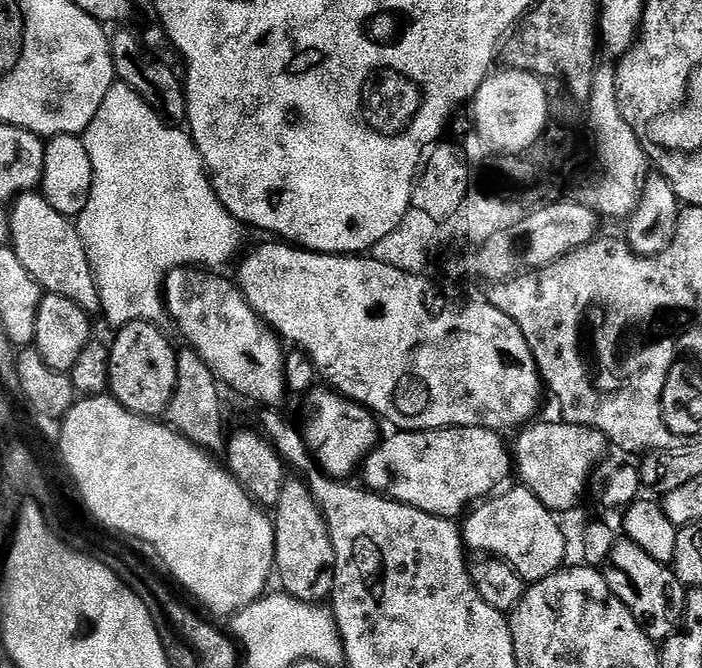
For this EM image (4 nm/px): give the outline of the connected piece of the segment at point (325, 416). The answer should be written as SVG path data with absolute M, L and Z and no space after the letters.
M319 388L307 393L308 417L304 420L304 428L302 427L304 442L308 445L311 459L320 463L321 473L333 478L351 477L348 475L355 470L356 463L360 464L381 439L380 432L376 429L377 417L365 405L339 391Z

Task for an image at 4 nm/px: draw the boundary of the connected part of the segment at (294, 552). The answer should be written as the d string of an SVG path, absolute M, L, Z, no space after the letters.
M289 479L274 509L276 525L275 575L284 583L289 596L309 602L324 602L331 597L336 581L336 551L328 522L311 487L300 480Z

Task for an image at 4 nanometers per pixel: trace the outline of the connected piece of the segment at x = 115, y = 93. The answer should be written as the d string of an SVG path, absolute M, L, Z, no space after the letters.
M117 82L82 134L86 154L90 154L92 189L75 225L96 279L100 312L112 330L125 328L130 322L167 325L170 317L164 303L164 283L168 275L175 268L224 264L240 248L242 225L216 197L210 173L191 135L183 127L171 128L167 122L129 84Z

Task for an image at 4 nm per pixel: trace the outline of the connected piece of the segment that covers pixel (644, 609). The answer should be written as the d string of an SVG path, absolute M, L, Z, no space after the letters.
M620 538L603 573L610 590L644 625L644 632L651 640L663 642L680 631L684 623L686 585L676 577L669 565L652 558L632 540Z

